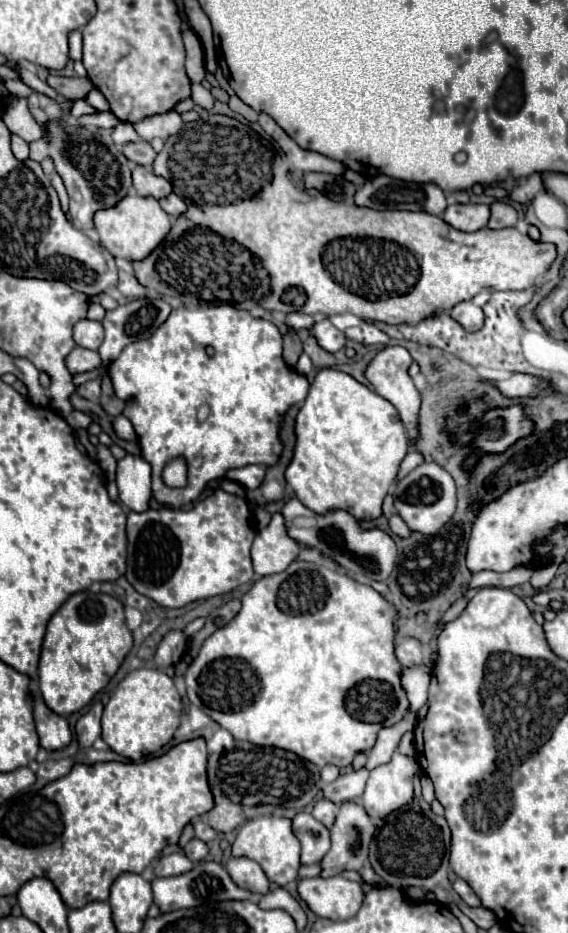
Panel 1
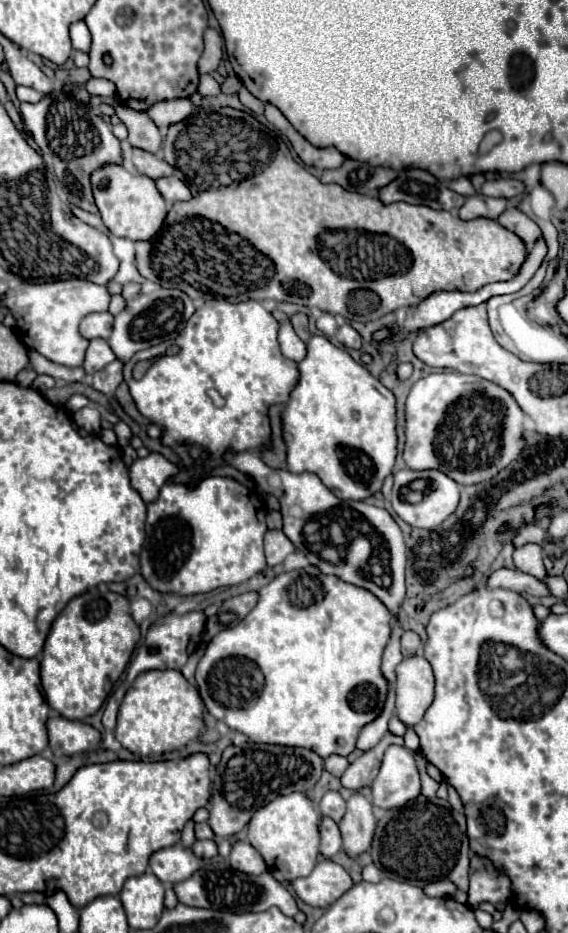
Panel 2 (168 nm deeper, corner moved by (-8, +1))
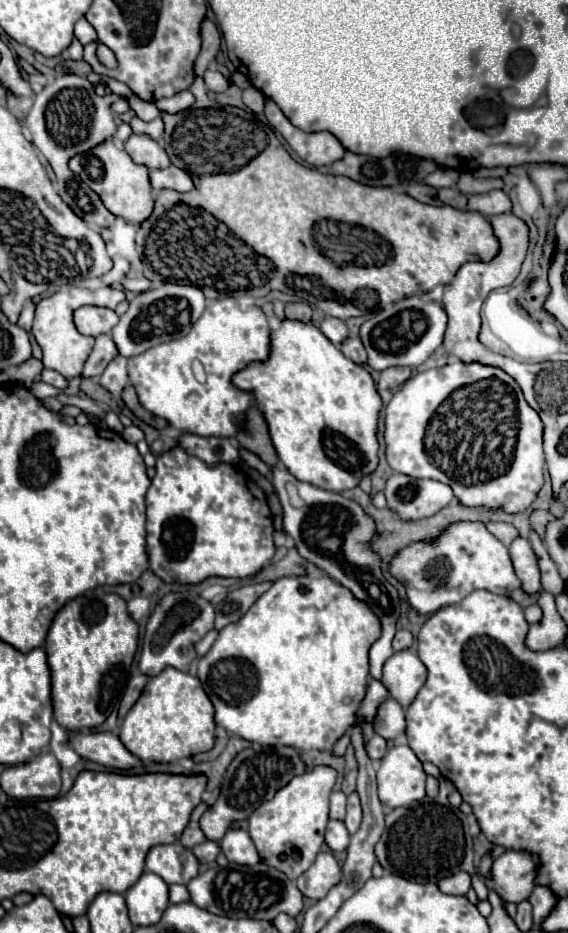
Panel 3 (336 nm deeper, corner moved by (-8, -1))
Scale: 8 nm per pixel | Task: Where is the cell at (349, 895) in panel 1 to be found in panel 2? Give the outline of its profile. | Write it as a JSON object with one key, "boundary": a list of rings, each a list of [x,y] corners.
{"boundary":[[[325,859],[315,865],[309,877],[293,881],[293,887],[305,903],[327,909],[353,887],[353,879],[341,865]]]}

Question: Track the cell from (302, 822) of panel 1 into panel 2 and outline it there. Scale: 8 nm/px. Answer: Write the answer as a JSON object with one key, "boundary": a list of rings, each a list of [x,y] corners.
{"boundary":[[[323,817],[321,825],[319,825],[319,833],[321,833],[321,845],[319,845],[319,853],[327,859],[331,859],[337,851],[341,851],[341,835],[339,835],[339,827],[333,819]]]}

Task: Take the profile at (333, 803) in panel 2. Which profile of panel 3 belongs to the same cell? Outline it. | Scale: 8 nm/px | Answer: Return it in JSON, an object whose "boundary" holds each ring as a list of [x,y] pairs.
{"boundary":[[[343,791],[331,793],[331,813],[329,813],[331,819],[343,819],[345,817],[345,801],[347,801],[347,797]]]}

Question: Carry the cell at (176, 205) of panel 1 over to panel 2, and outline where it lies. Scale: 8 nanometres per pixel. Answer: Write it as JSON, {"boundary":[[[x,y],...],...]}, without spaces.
{"boundary":[[[173,175],[171,179],[159,179],[159,181],[157,181],[157,189],[159,189],[159,193],[163,195],[163,199],[165,199],[169,205],[191,199],[189,187],[187,187],[183,181],[179,181],[175,175]]]}

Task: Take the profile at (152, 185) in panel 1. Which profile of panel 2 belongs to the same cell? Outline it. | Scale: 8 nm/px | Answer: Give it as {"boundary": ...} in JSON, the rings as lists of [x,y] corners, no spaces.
{"boundary":[[[133,149],[133,165],[141,175],[145,175],[145,177],[149,177],[153,181],[173,175],[173,167],[169,163],[165,163],[161,157],[151,155],[147,151]]]}

